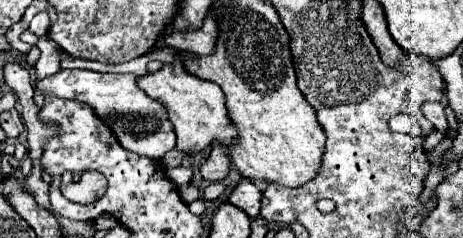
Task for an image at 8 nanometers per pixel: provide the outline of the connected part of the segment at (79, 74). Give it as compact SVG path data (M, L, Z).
M60 69L58 73L36 81L34 89L42 95L78 99L92 105L92 109L96 109L96 113L100 113L100 117L104 117L104 121L112 125L112 131L116 133L116 137L120 137L120 145L138 155L160 161L162 155L176 145L176 135L172 133L172 123L168 121L164 105L156 99L150 99L136 85L136 75L132 73L116 75L82 69Z

